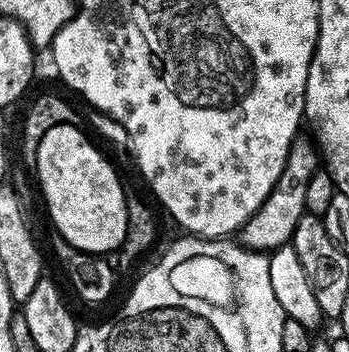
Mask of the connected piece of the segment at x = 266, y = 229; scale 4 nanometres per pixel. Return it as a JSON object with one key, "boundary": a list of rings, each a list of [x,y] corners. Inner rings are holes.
{"boundary":[[[299,135],[294,138],[290,154],[284,163],[284,171],[276,187],[270,192],[268,199],[264,199],[256,215],[252,215],[252,219],[248,219],[248,223],[242,225],[240,241],[247,249],[264,254],[279,249],[281,245],[287,244],[293,238],[296,223],[300,223],[300,219],[306,214],[304,194],[308,191],[308,183],[312,175],[319,172],[320,154],[317,144],[309,136],[306,136],[307,138],[305,136]]]}

